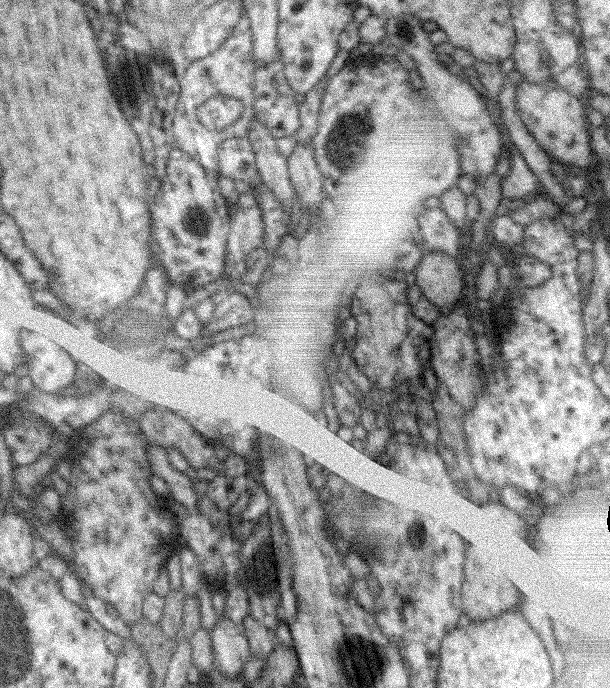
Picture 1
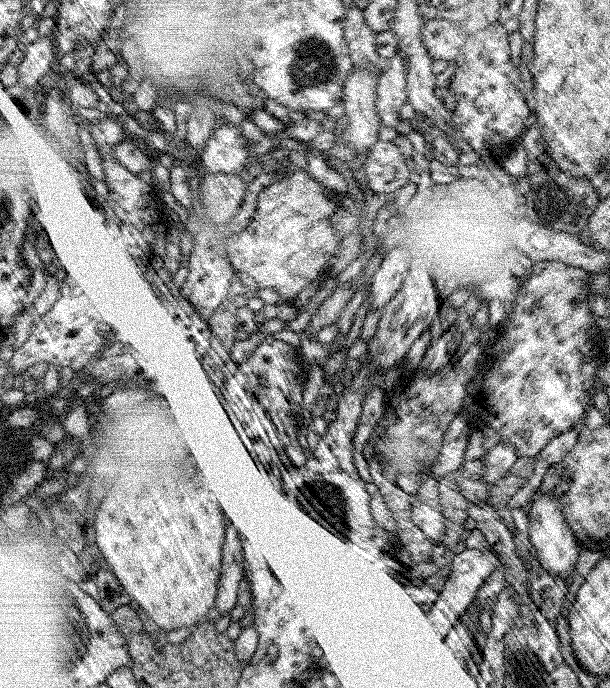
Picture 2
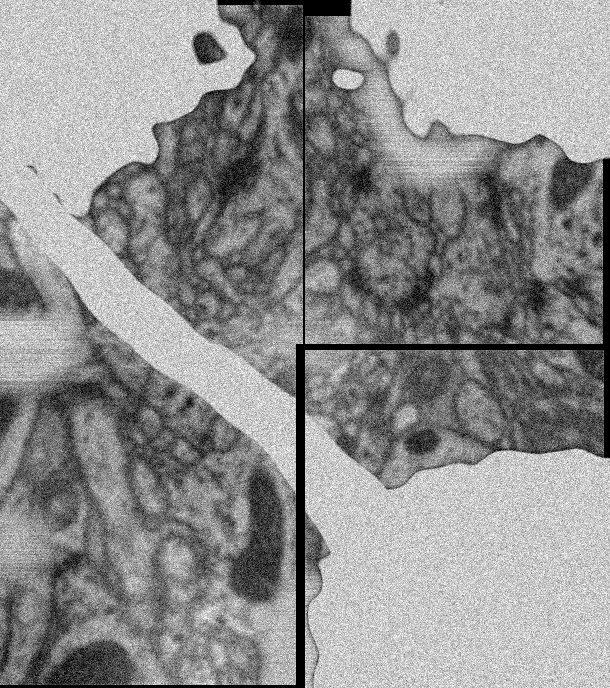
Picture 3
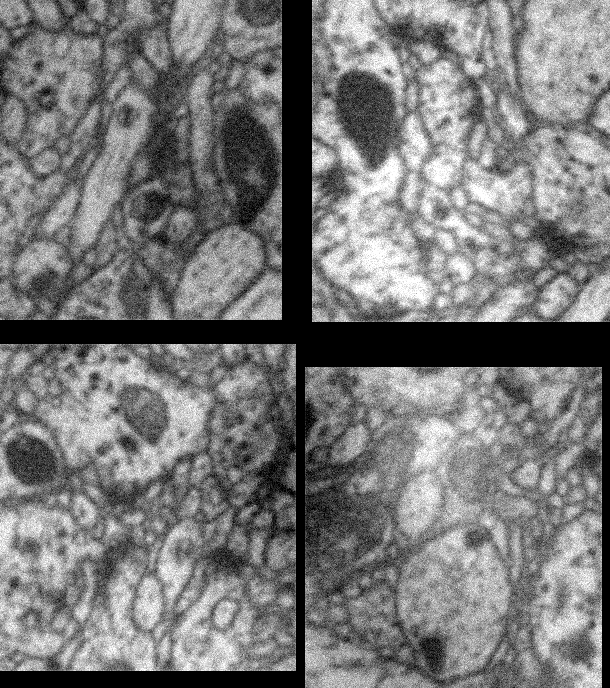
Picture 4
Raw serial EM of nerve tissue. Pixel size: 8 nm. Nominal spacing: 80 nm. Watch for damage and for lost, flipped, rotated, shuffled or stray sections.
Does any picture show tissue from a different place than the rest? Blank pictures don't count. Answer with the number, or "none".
none

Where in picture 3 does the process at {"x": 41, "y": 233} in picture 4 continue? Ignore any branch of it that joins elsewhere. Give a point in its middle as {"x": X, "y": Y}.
{"x": 150, "y": 499}

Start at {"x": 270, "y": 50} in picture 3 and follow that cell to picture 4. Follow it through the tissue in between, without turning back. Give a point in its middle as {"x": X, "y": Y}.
{"x": 415, "y": 145}

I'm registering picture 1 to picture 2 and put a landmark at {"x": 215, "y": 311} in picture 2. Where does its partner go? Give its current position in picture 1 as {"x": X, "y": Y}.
{"x": 458, "y": 412}

